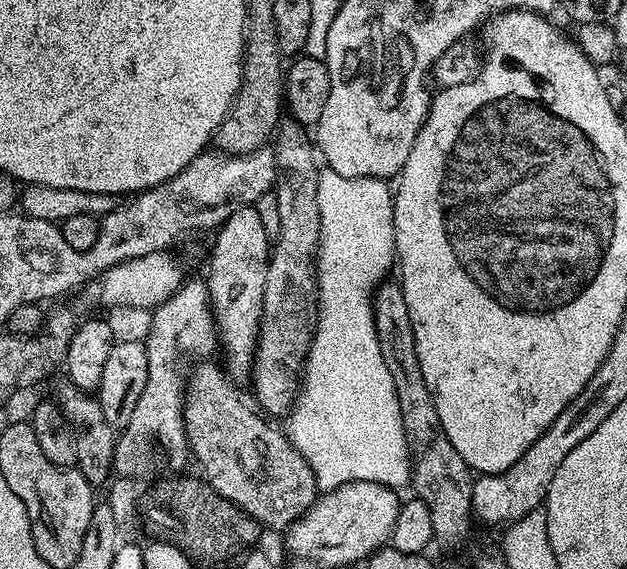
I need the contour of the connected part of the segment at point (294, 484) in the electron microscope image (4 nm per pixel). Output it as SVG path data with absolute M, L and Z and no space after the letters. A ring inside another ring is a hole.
M204 359L193 364L184 386L184 434L191 456L194 461L196 457L203 479L218 495L236 504L265 530L287 530L289 525L304 516L304 512L316 502L318 490L314 471L308 460L288 440L287 432L283 428L275 429L271 425L273 422L251 405L252 410L244 402L243 395L236 390L239 388L232 378L219 364L216 366L213 363L213 360Z

